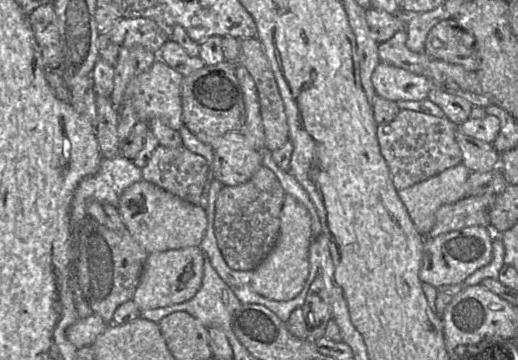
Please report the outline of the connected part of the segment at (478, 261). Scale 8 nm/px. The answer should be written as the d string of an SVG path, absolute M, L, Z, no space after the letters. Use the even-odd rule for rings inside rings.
M470 226L435 237L426 237L422 266L419 271L421 282L436 288L462 283L476 270L490 263L494 238L495 233L490 227L483 226Z

